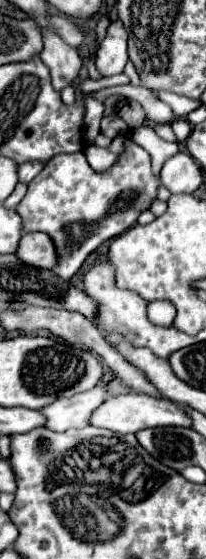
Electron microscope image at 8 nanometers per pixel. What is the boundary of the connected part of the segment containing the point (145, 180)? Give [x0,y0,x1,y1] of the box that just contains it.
[17,141,161,281]

